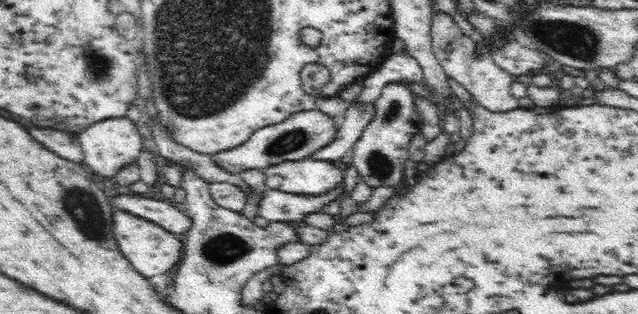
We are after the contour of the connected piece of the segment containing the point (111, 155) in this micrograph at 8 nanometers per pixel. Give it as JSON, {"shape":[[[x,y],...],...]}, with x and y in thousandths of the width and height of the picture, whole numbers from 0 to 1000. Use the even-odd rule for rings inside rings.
{"shape":[[[190,373],[154,385],[138,411],[127,414],[119,436],[132,487],[130,522],[141,545],[152,548],[158,567],[182,561],[191,532],[210,519],[223,484],[223,433],[213,401],[207,382]]]}

